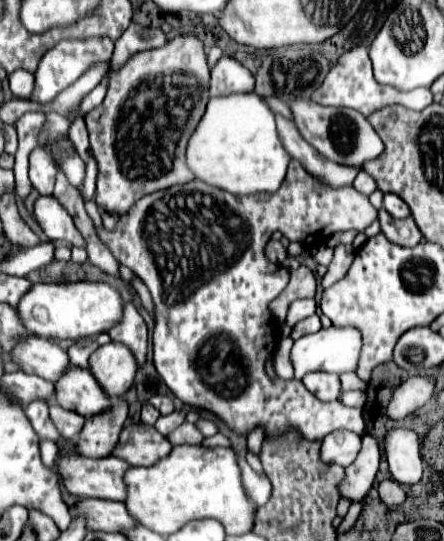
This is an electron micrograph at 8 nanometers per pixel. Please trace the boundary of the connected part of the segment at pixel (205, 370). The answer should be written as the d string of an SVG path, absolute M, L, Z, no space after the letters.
M290 161L286 179L276 193L238 197L194 179L184 185L172 185L170 189L144 195L128 213L118 217L112 231L98 227L98 237L112 255L122 265L130 267L152 291L156 307L156 369L182 403L214 413L228 423L236 435L246 437L256 427L262 427L268 439L280 439L288 431L296 431L304 441L320 441L340 427L362 435L362 411L338 401L322 403L306 391L302 381L270 379L266 373L266 361L272 357L272 335L276 335L270 303L288 285L290 277L286 267L272 263L264 255L264 247L274 231L280 231L290 242L299 242L304 247L311 243L312 248L318 243L321 246L336 231L364 231L376 221L376 213L378 211L368 197L358 193L352 185L336 189L322 185L314 175L308 175L298 161Z

